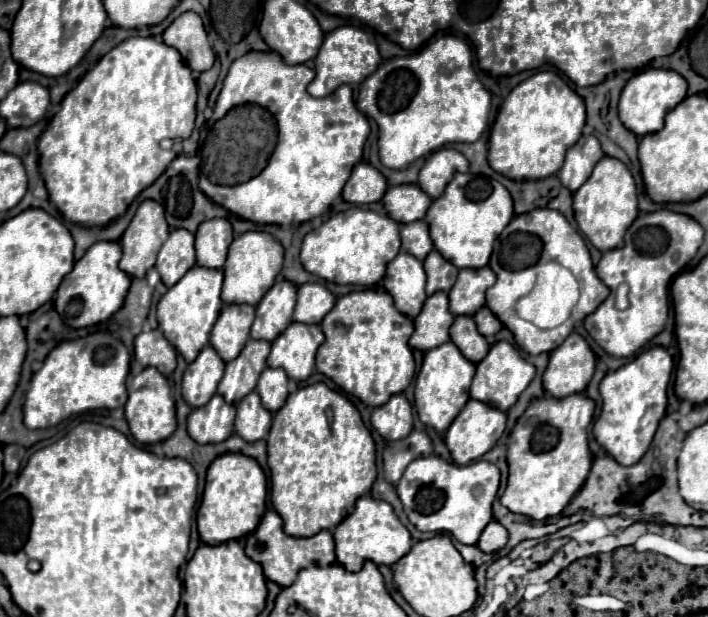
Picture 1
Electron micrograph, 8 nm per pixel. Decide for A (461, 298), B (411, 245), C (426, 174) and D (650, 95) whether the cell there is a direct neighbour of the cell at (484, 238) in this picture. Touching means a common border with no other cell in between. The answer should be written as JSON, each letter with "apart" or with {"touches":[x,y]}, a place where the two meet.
{"A":{"touches":[473,267]},"B":{"touches":[429,233]},"C":{"touches":[449,183]},"D":"apart"}

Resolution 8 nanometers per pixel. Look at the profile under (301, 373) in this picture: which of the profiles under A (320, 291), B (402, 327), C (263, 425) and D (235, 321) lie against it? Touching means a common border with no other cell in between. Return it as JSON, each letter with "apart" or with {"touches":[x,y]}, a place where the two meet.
{"A":{"touches":[305,323]},"B":{"touches":[319,345]},"C":"apart","D":"apart"}

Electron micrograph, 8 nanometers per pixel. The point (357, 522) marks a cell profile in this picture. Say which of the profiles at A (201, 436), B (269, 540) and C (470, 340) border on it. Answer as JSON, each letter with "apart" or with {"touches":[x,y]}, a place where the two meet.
{"A":"apart","B":{"touches":[334,546]},"C":"apart"}

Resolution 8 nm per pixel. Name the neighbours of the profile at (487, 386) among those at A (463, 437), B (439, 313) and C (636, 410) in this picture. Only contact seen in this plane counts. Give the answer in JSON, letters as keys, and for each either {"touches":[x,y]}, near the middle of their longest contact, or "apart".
{"A":{"touches":[488,403]},"B":"apart","C":"apart"}

